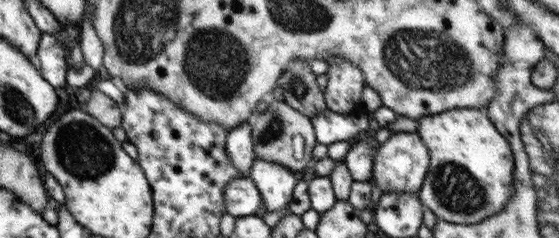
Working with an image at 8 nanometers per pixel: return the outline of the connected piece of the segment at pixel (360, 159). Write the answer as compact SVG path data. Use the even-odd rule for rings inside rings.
M366 136L363 140L354 140L350 151L342 159L349 169L352 180L370 182L375 155L372 141L366 141Z

